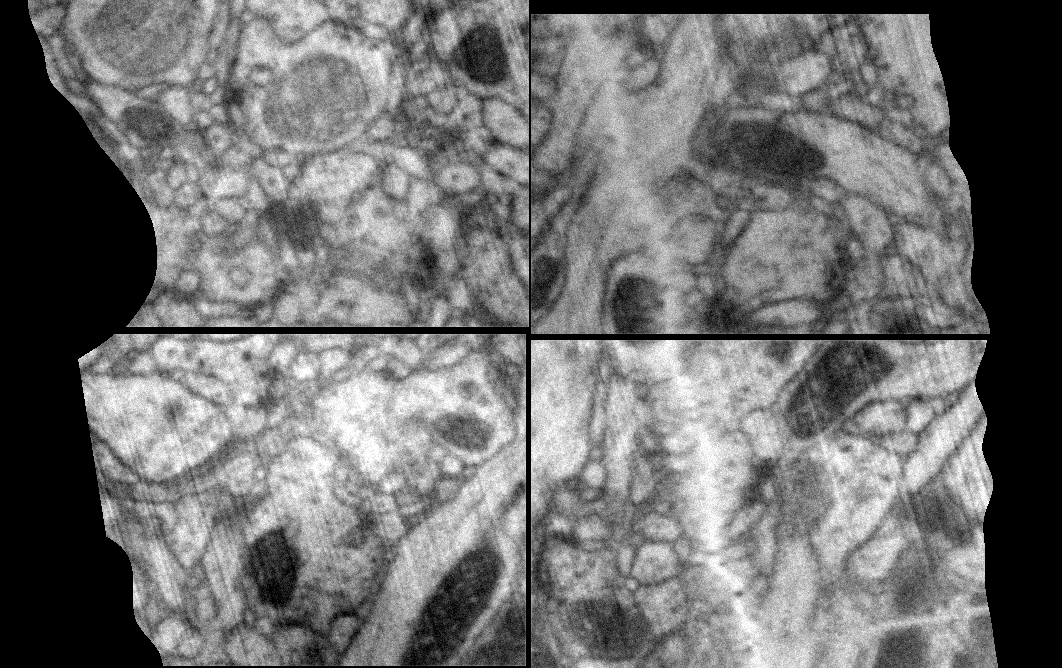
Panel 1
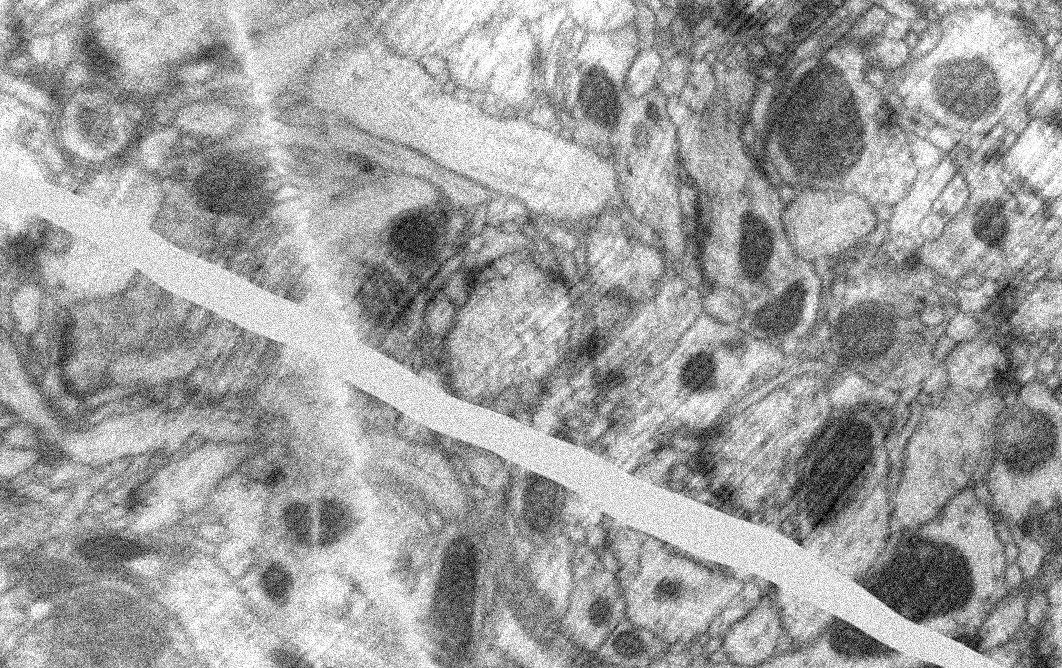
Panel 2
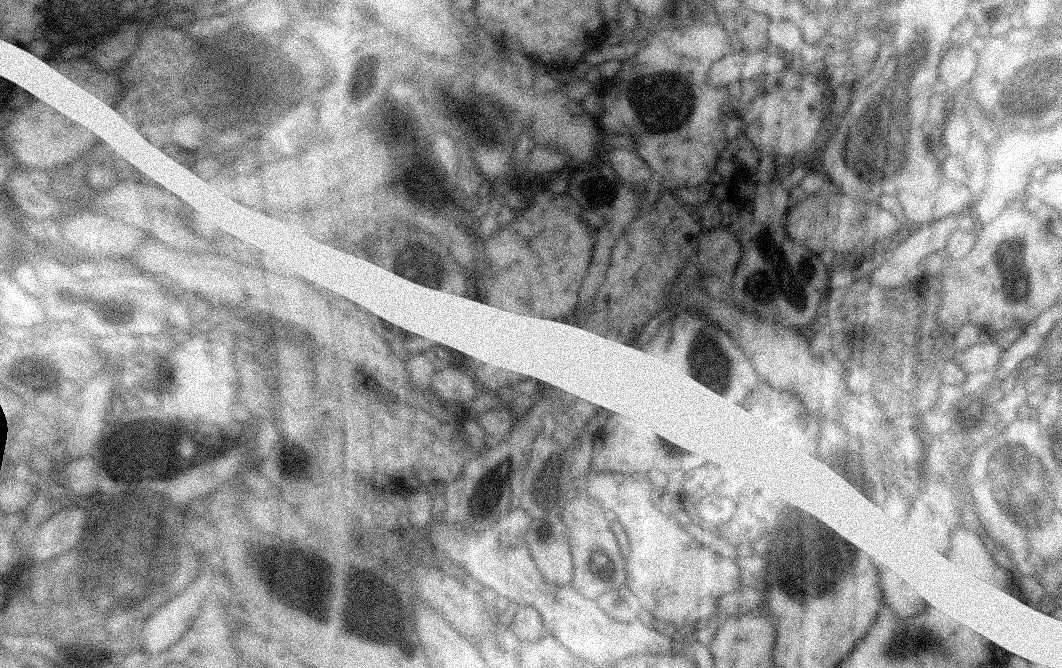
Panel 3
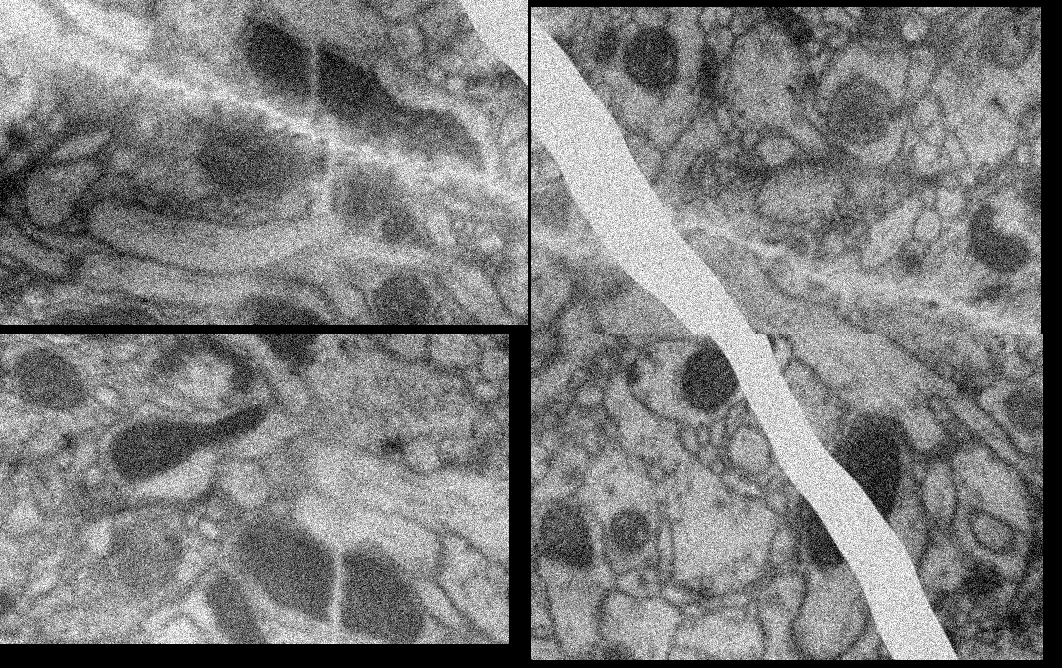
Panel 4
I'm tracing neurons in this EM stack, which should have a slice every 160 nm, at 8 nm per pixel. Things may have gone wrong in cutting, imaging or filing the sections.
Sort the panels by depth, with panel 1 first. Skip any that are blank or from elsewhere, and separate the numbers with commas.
1, 4, 3, 2

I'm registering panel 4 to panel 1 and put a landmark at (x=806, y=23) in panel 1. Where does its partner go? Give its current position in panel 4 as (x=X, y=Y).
(x=1005, y=557)

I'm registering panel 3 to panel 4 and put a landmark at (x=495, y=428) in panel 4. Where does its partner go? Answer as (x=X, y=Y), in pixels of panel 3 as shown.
(x=483, y=470)

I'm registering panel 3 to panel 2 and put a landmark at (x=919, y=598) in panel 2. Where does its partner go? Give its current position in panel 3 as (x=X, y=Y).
(x=912, y=665)

